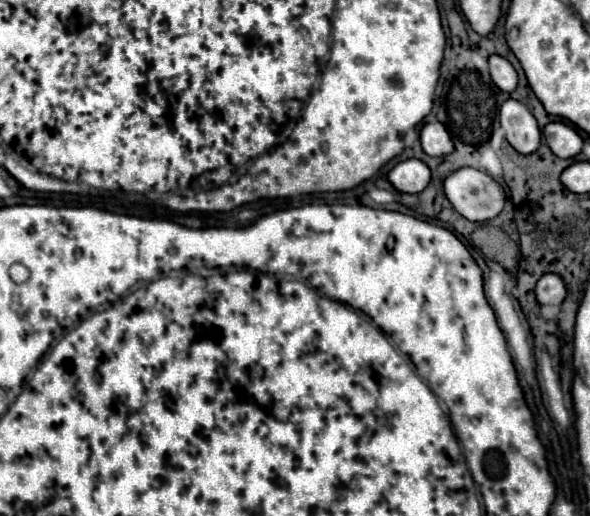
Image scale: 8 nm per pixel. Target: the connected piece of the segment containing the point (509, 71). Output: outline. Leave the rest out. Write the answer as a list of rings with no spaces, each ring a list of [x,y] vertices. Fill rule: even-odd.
[[[490,55],[488,59],[490,65],[490,77],[492,81],[502,89],[502,91],[514,91],[518,85],[518,77],[514,67],[510,65],[508,59],[500,57],[500,55]]]

